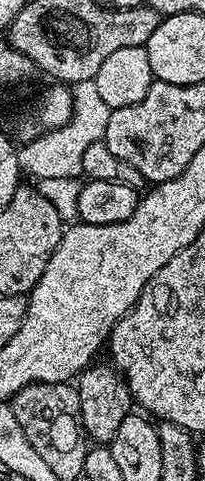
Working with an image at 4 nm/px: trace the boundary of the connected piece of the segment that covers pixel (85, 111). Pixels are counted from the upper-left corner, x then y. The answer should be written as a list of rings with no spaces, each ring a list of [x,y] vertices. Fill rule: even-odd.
[[[95,81],[78,82],[71,87],[73,98],[72,115],[63,127],[48,130],[32,141],[25,141],[16,151],[18,164],[25,175],[32,180],[39,178],[61,179],[62,177],[80,178],[84,173],[82,156],[90,144],[104,141],[106,124],[110,124],[112,109],[98,96]]]

